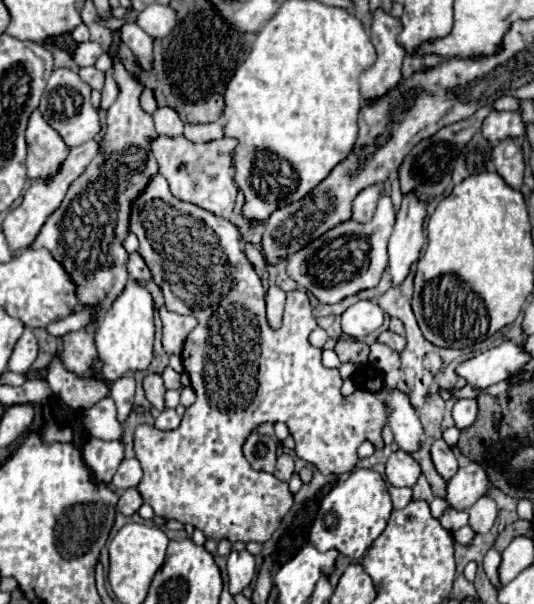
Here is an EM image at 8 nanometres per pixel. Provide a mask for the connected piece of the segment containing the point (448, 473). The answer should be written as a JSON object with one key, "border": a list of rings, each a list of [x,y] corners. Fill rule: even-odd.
{"border":[[[436,440],[432,444],[432,462],[444,480],[450,480],[458,470],[458,460],[444,440]]]}

